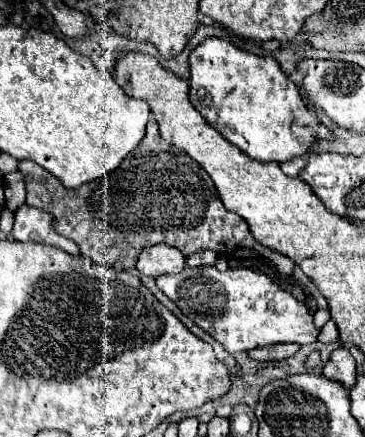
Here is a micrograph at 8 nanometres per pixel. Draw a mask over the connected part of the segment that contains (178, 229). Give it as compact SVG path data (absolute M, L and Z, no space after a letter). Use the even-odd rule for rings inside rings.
M153 118L147 124L145 138L117 170L99 180L87 182L77 190L65 190L53 174L33 160L19 162L19 170L27 184L27 204L51 214L55 230L73 240L83 256L105 268L131 270L145 246L169 244L179 248L185 256L205 248L219 254L227 254L235 248L251 248L259 256L269 258L281 274L293 274L295 264L287 256L261 246L253 238L245 220L223 206L207 172L203 172L191 156L167 144L159 136ZM193 180L197 180L197 186L193 186Z

